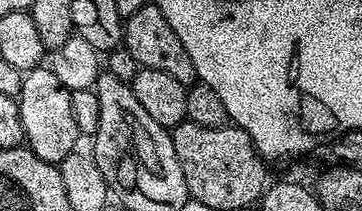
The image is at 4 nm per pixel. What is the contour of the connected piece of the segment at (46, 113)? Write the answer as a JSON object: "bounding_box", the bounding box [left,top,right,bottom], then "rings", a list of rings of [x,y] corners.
{"bounding_box":[17,67,80,165],"rings":[[[49,67],[29,70],[23,76],[17,95],[20,123],[24,123],[25,144],[49,165],[61,165],[67,155],[79,148],[80,134],[76,127],[76,115],[72,115],[70,95],[70,90],[60,83],[60,79],[56,79],[56,75],[52,75]]]}

